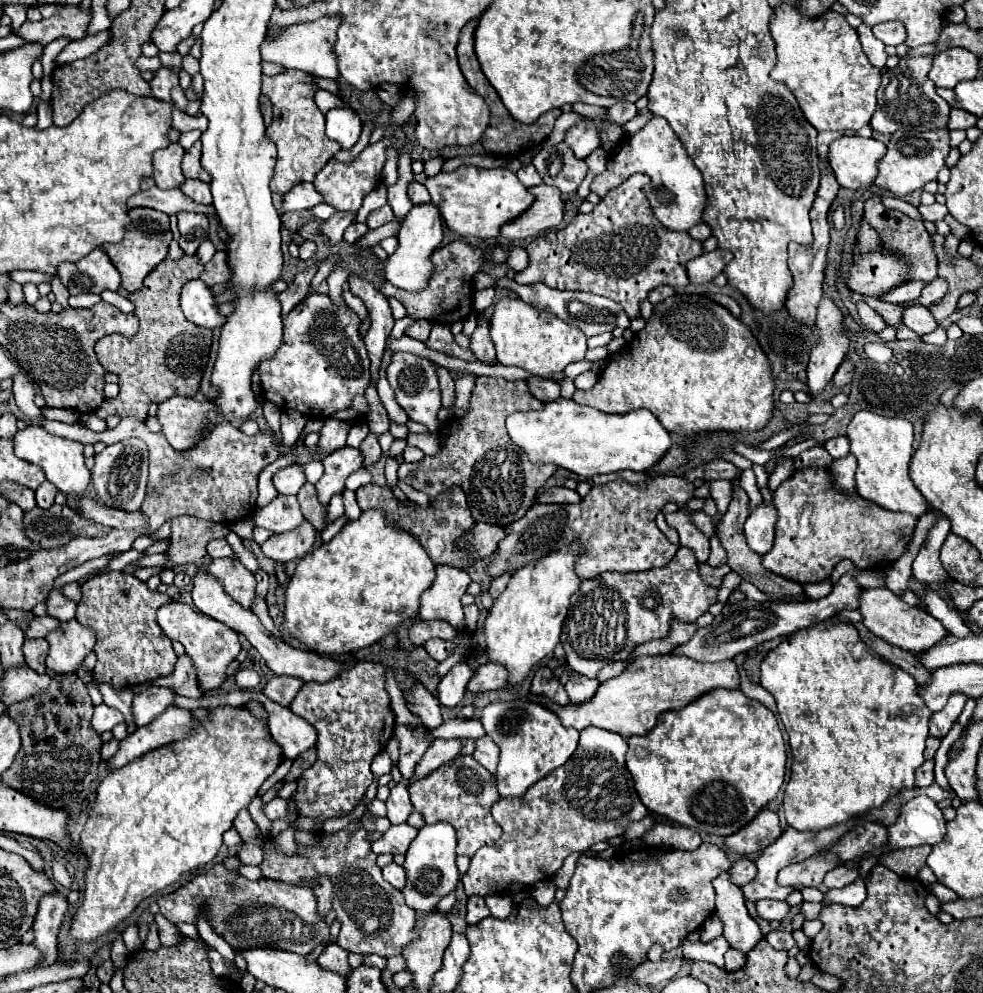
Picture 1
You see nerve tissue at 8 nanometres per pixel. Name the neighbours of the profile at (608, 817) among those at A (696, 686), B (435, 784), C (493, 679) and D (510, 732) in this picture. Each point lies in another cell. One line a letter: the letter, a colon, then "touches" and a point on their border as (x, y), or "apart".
A: touches (605, 729)
B: touches (497, 823)
C: apart
D: touches (545, 776)

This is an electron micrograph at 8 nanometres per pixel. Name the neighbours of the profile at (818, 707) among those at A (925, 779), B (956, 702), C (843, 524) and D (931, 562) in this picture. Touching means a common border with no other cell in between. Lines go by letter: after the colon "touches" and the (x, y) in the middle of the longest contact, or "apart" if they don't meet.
A: touches (915, 772)
B: touches (929, 723)
C: apart
D: apart

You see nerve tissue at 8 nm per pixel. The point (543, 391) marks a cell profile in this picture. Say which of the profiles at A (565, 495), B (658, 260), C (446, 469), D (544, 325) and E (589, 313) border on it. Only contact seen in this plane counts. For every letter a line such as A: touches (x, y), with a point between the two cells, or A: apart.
A: apart
B: apart
C: touches (533, 394)
D: touches (541, 377)
E: apart

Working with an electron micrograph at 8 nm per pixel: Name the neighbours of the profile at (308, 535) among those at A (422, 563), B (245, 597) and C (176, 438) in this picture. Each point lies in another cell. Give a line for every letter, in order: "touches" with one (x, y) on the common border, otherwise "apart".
A: touches (305, 554)
B: apart
C: apart

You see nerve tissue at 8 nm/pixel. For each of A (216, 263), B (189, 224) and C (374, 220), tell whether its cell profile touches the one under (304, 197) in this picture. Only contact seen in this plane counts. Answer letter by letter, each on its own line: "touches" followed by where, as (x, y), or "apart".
A: apart
B: apart
C: apart

